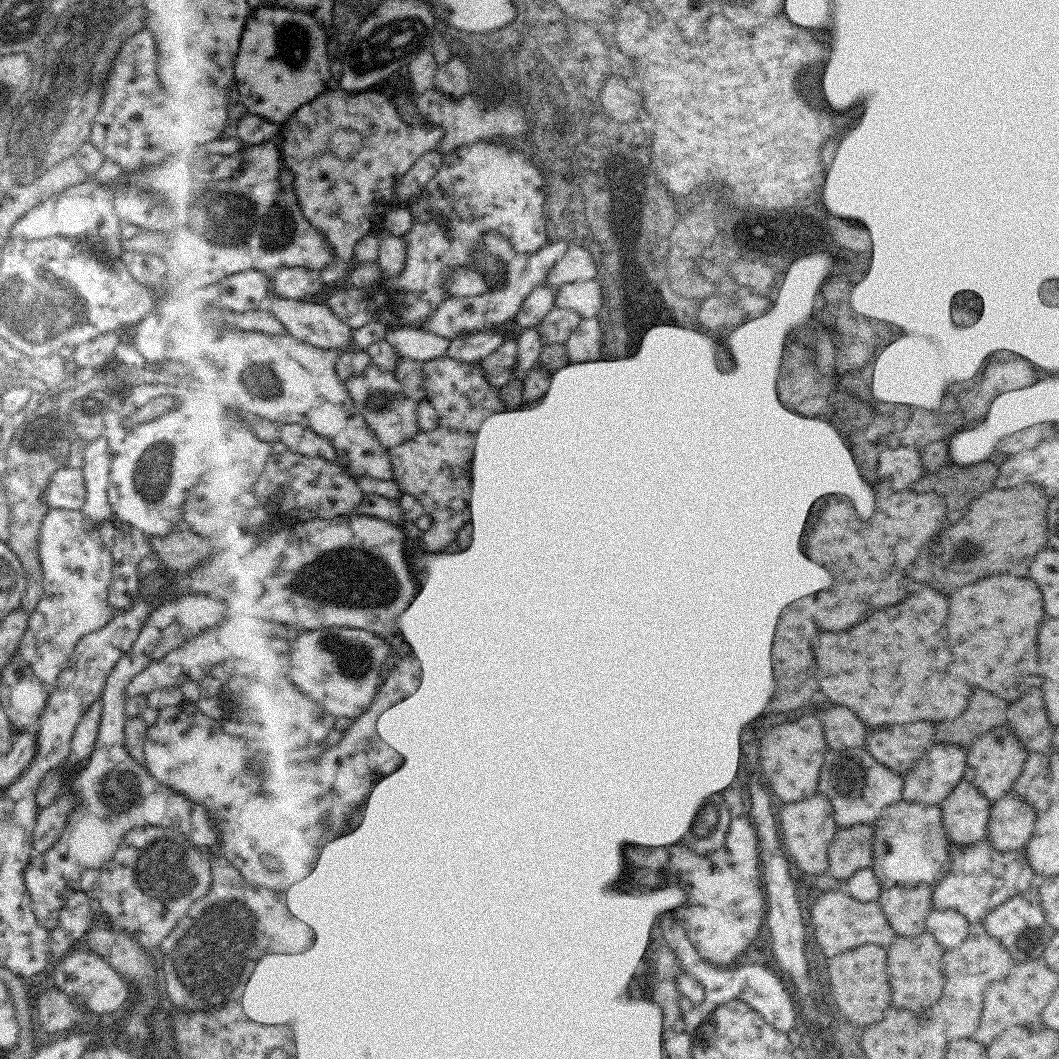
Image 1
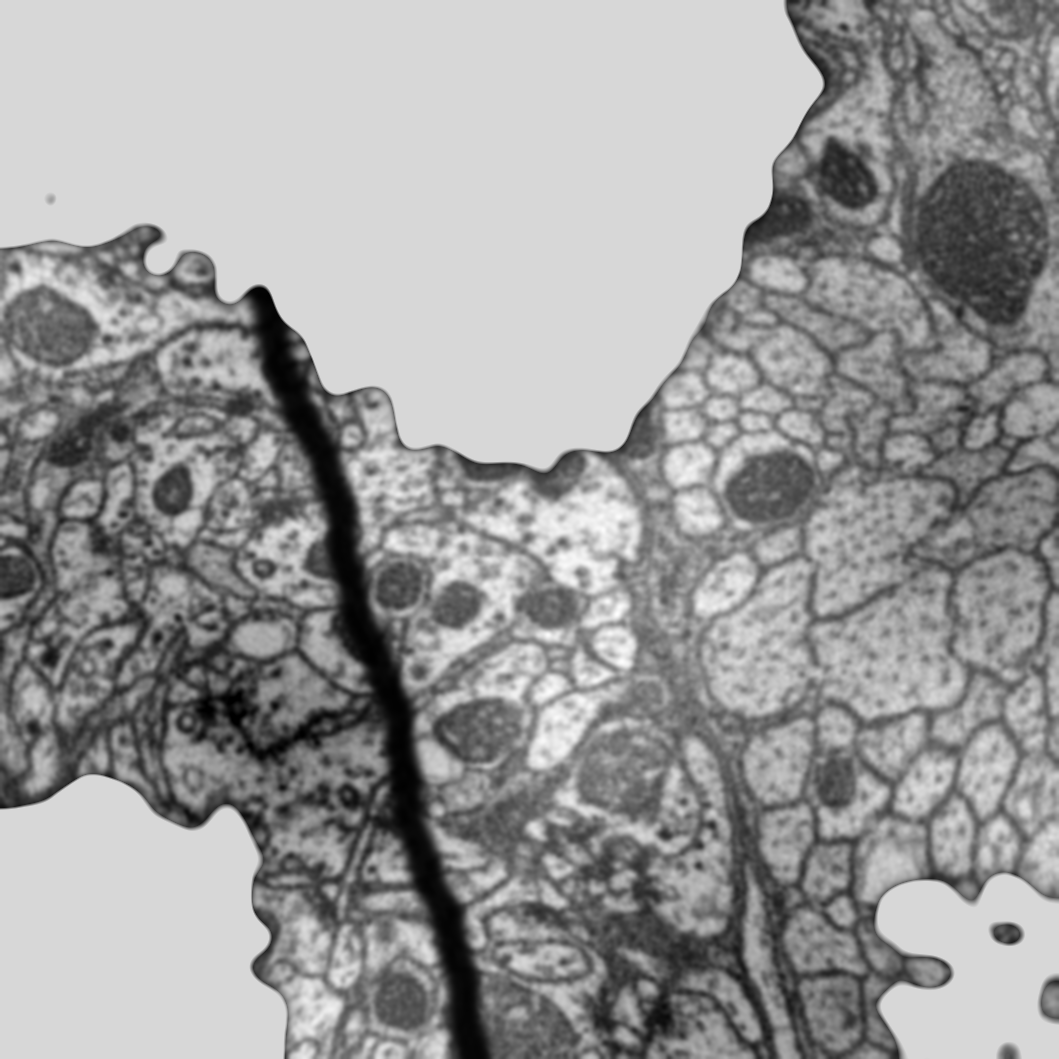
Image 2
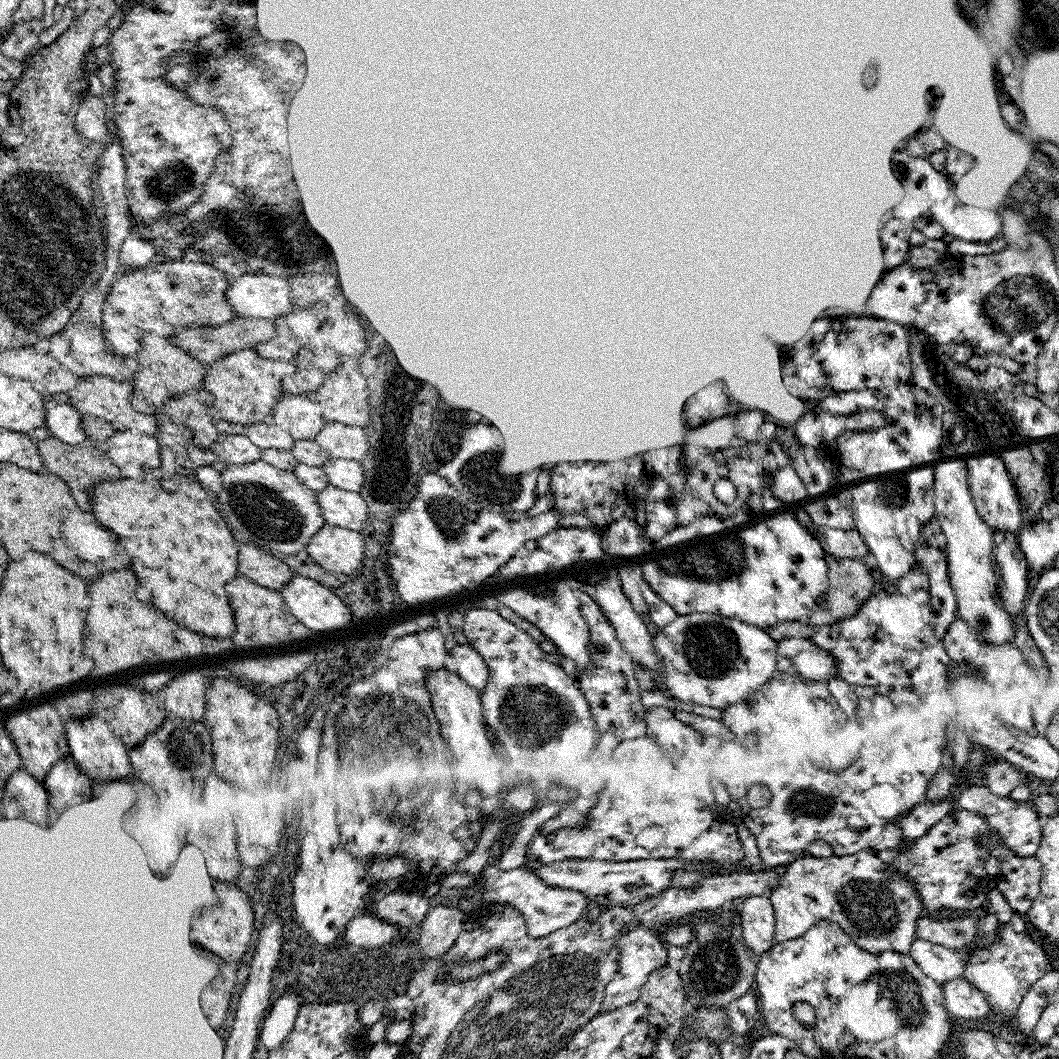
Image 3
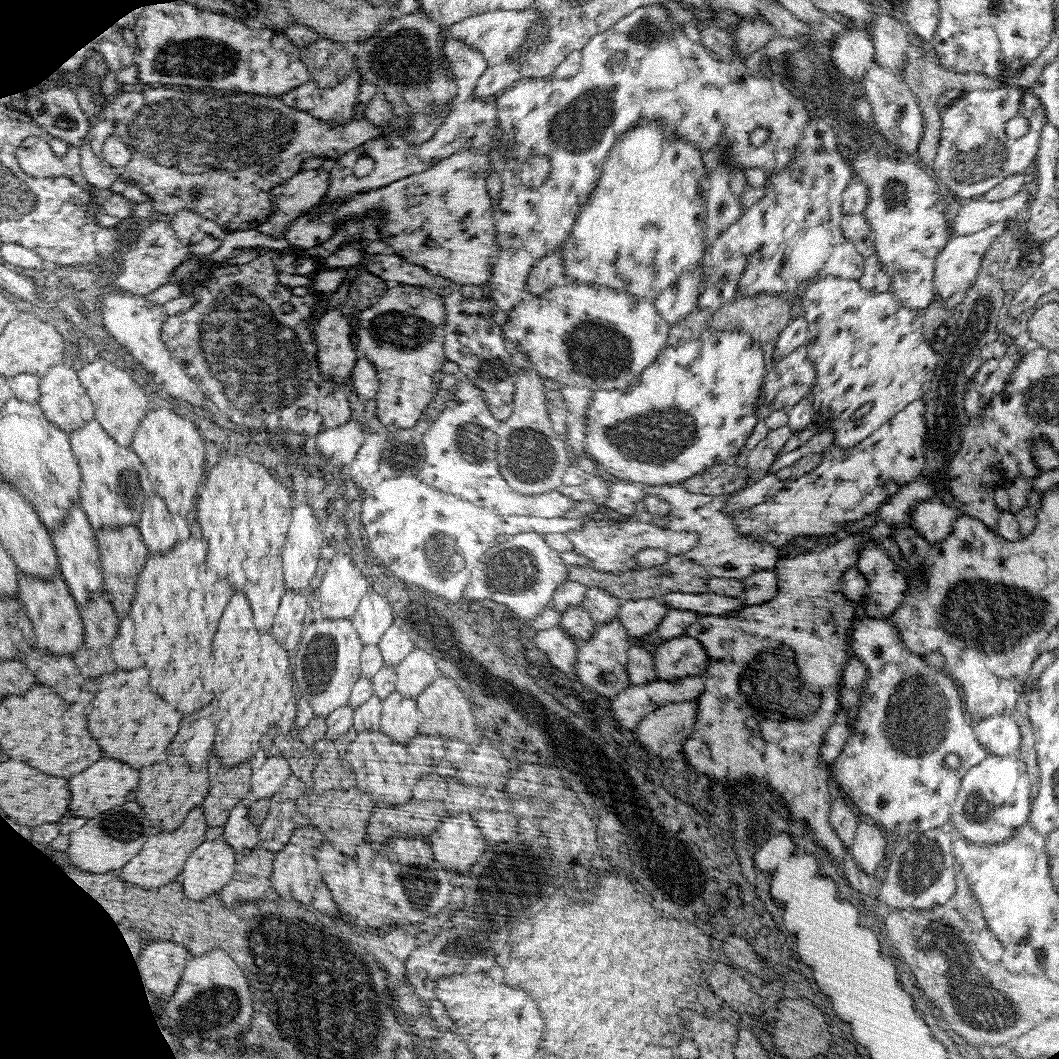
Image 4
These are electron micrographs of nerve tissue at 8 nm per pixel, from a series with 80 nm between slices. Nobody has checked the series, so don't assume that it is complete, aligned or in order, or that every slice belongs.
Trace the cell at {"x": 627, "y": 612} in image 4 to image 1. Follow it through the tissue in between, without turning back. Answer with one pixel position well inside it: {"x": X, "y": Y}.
{"x": 497, "y": 368}

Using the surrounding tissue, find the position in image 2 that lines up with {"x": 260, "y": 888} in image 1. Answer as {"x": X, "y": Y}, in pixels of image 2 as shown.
{"x": 285, "y": 890}

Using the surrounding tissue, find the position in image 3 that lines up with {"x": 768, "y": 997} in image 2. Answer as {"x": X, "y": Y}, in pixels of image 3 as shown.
{"x": 256, "y": 990}

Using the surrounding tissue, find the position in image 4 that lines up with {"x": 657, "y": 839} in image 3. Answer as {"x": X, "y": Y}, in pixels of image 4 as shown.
{"x": 413, "y": 192}

